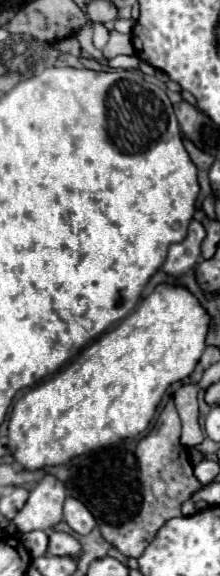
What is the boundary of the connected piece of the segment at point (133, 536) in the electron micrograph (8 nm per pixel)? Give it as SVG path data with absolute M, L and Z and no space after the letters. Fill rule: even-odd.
M169 398L157 420L157 432L139 440L135 448L121 446L119 442L69 462L69 480L65 484L69 496L81 500L89 508L101 536L125 556L141 556L145 550L143 544L149 544L149 538L153 540L161 522L179 516L181 504L203 488L193 474L187 448L181 444L179 436L181 422ZM155 480L167 482L167 492L163 496L153 494L151 486Z

